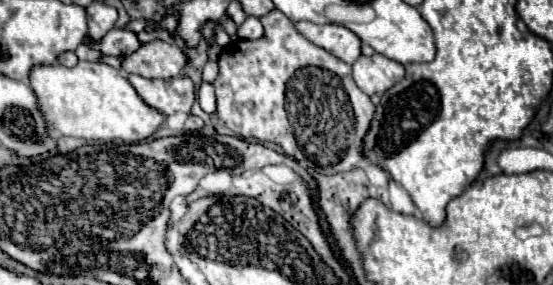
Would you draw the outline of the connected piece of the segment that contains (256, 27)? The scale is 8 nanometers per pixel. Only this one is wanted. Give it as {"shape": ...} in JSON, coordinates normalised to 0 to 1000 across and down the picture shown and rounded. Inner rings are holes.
{"shape":[[[448,56],[445,77],[430,98],[430,126],[441,140],[467,140],[467,133],[474,133],[474,119],[477,119],[474,77],[463,56]]]}

